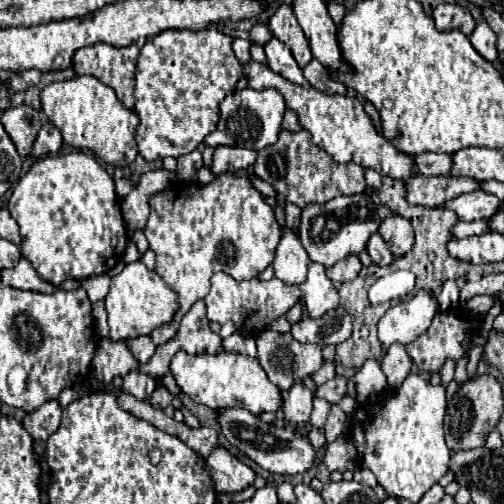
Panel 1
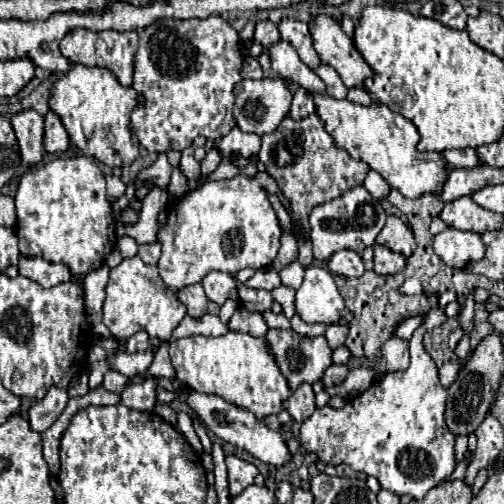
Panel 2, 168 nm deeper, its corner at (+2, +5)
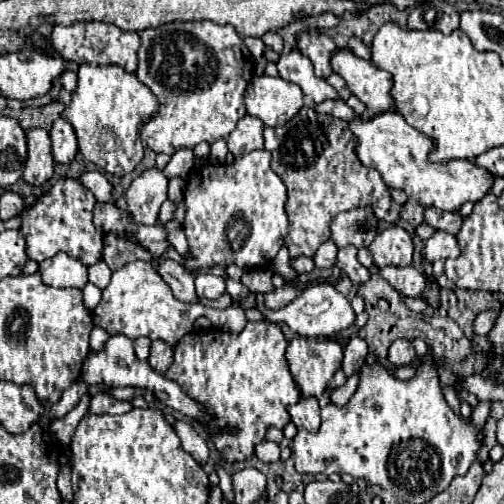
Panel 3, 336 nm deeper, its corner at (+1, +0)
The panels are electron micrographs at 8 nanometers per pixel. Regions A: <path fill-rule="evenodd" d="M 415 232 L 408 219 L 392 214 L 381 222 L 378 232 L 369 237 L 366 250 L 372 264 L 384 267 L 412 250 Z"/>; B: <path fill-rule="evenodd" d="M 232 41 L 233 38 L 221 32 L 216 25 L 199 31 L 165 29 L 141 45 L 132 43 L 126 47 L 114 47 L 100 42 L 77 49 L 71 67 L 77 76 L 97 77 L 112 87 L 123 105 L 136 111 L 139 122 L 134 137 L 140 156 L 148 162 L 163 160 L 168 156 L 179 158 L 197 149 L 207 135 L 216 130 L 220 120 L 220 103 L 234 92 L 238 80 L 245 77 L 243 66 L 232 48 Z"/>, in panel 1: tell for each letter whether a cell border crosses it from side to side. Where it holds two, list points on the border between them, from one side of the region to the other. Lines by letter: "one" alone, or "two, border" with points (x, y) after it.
A: two, border (378, 232), (387, 245), (395, 257)
B: two, border (140, 45), (134, 71), (133, 96), (135, 102), (133, 108)

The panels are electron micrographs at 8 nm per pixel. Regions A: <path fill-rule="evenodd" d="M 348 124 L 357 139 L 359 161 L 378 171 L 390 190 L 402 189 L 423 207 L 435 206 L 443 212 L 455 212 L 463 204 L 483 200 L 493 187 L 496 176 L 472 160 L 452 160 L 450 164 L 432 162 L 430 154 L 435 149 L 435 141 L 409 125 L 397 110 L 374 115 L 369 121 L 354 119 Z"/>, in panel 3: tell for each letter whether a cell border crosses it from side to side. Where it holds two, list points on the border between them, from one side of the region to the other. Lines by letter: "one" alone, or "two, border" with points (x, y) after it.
A: one

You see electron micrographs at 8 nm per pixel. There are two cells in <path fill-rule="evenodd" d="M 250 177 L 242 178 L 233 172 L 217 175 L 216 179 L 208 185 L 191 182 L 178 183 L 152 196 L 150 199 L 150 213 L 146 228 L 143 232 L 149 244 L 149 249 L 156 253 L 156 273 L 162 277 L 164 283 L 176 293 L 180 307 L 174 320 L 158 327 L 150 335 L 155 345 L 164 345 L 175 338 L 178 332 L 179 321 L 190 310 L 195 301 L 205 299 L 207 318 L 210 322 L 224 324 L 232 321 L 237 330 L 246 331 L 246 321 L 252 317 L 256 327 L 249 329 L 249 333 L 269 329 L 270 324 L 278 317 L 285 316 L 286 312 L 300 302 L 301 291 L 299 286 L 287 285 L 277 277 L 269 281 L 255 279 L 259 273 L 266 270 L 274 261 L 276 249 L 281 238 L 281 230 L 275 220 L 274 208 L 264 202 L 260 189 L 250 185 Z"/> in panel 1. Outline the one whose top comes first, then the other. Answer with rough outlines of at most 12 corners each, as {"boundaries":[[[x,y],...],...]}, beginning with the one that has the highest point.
{"boundaries":[[[250,177],[152,196],[143,232],[176,293],[175,338],[211,277],[255,279],[281,238]],[[211,277],[207,318],[246,331],[269,329],[299,303],[299,286],[277,277]]]}

